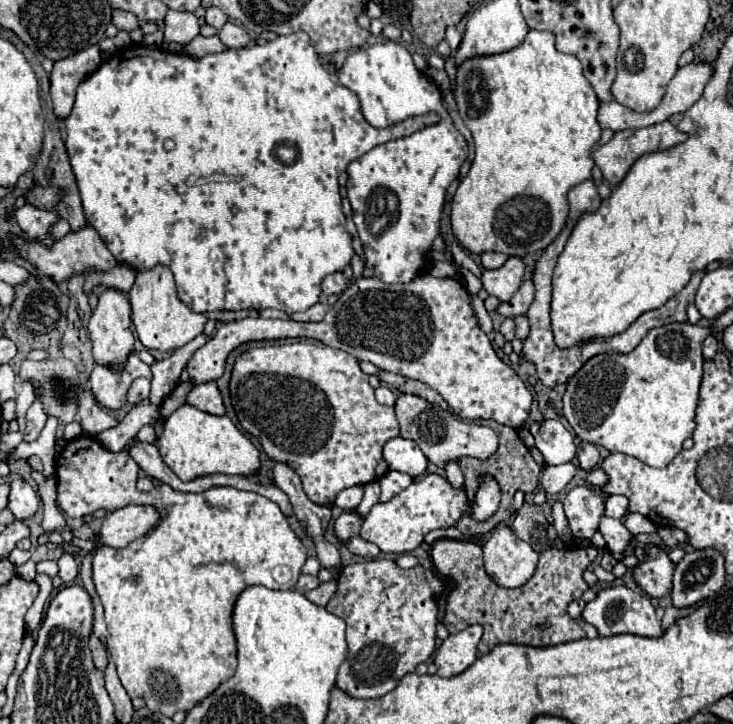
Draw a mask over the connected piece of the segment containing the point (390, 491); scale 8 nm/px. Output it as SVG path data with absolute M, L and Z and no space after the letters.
M390 470L386 476L380 478L380 488L382 488L382 494L380 494L380 502L388 502L390 498L394 498L396 494L400 494L406 486L412 484L412 478L408 474L402 474L402 472L396 472L396 470Z

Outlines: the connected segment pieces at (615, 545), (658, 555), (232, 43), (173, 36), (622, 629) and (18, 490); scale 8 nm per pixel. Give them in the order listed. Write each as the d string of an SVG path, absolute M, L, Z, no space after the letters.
M604 516L602 522L600 522L600 534L604 536L606 548L612 552L612 556L616 560L622 560L622 552L624 552L624 548L628 546L628 542L632 538L632 534L624 526L624 522Z
M646 544L644 552L646 560L634 566L634 582L650 598L664 598L672 590L672 576L676 566L662 546Z
M228 22L226 26L222 26L222 28L218 30L218 38L220 38L228 48L244 48L244 46L248 46L248 42L250 42L248 32L246 32L242 26L234 24L234 22Z
M168 10L164 18L164 42L176 42L180 46L190 44L200 32L198 20L190 12Z
M612 586L612 588L602 590L596 596L596 600L586 604L582 618L588 624L596 626L600 636L614 636L614 634L638 634L638 636L648 636L648 638L662 636L662 626L656 618L650 598L646 594L630 590L626 586Z
M14 478L10 482L10 494L8 494L8 508L12 510L12 514L18 520L28 520L30 516L34 516L34 512L38 510L40 498L34 492L34 488L22 480L22 478Z

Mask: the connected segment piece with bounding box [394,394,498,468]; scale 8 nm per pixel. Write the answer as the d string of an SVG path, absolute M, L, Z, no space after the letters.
M400 394L396 400L396 416L400 422L400 436L414 440L420 450L426 454L426 458L444 468L448 462L458 462L464 456L476 456L476 458L488 458L498 448L498 438L492 428L478 426L474 422L458 420L452 412L442 410L440 406L434 406L420 396L414 394Z

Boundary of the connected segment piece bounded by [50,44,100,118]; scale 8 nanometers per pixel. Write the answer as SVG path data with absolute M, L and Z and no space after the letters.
M94 44L70 58L58 60L50 74L50 94L58 118L68 118L72 112L76 88L100 66L100 46Z

